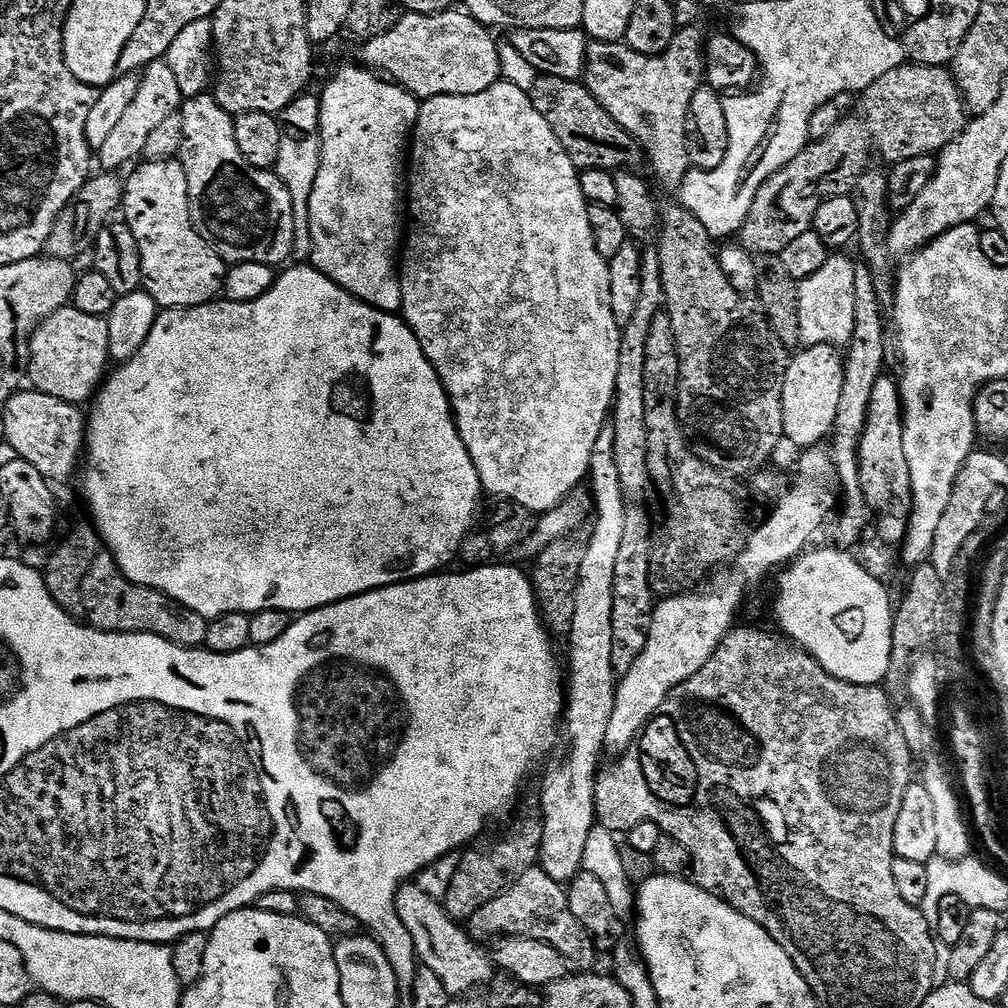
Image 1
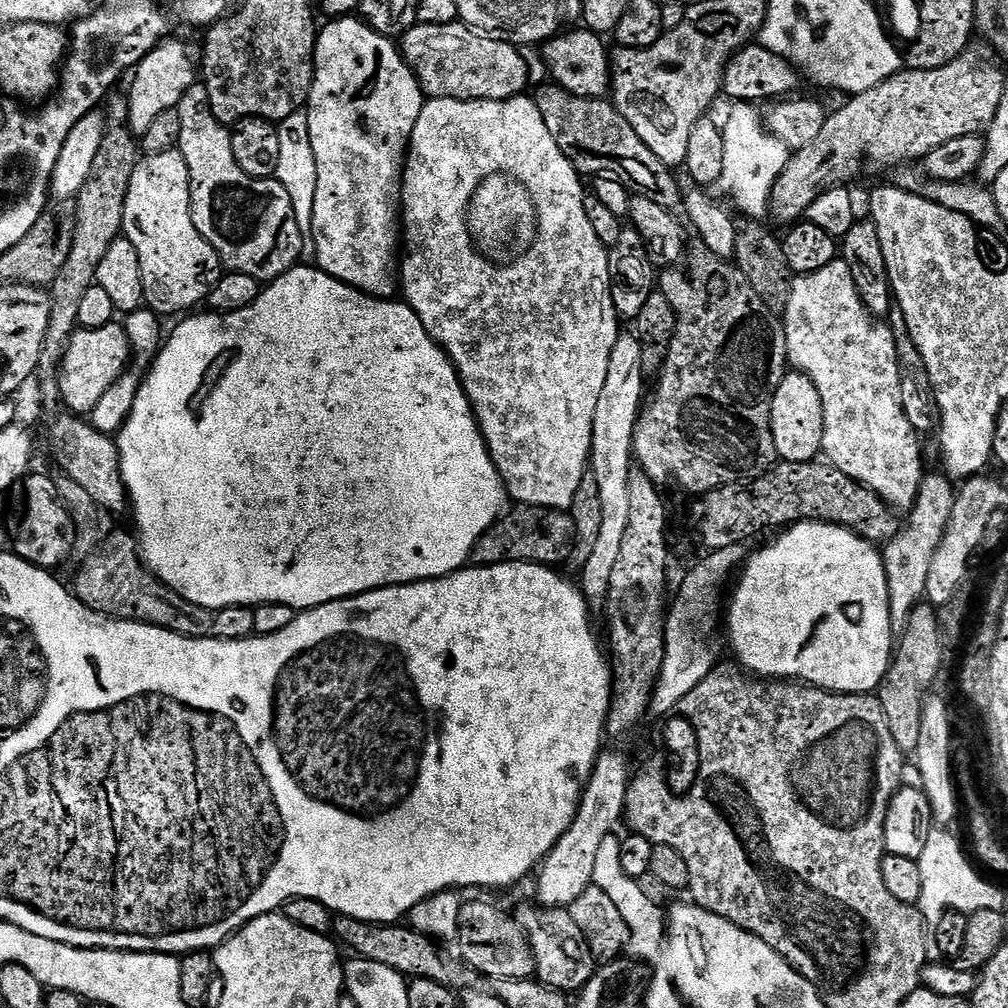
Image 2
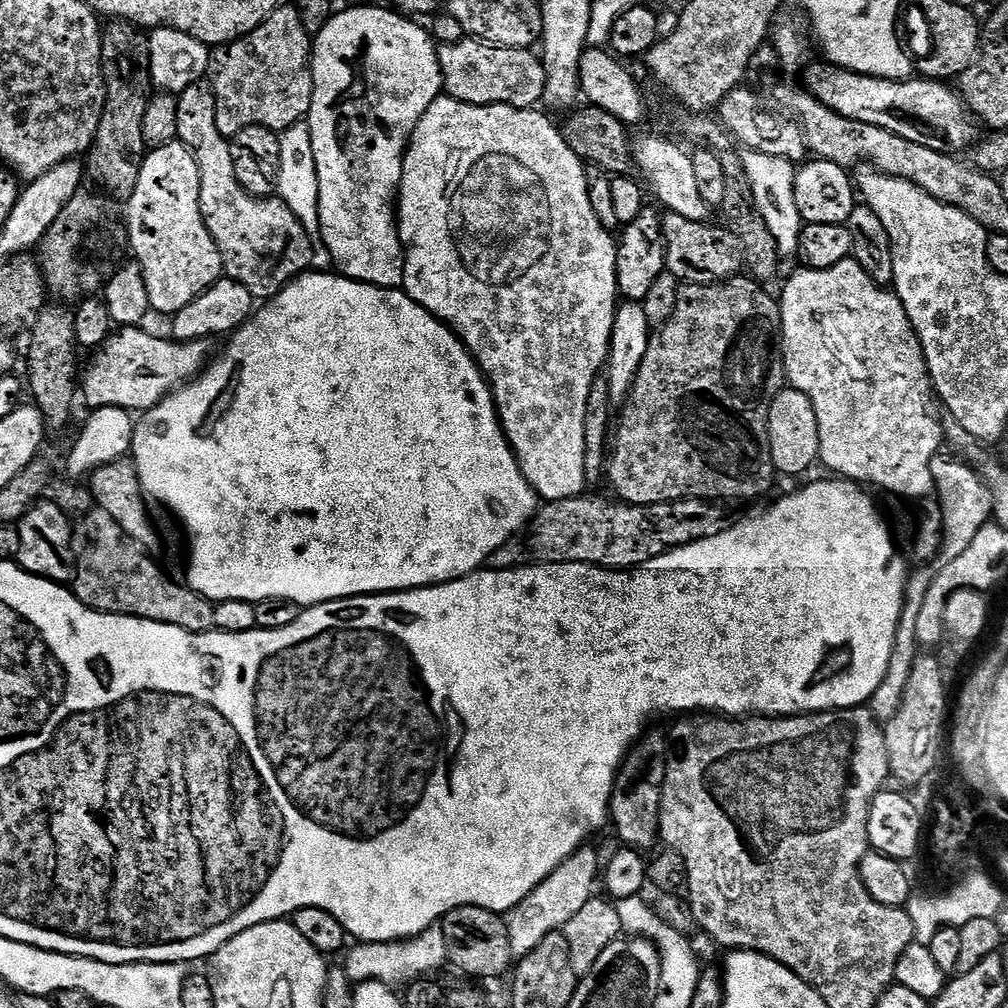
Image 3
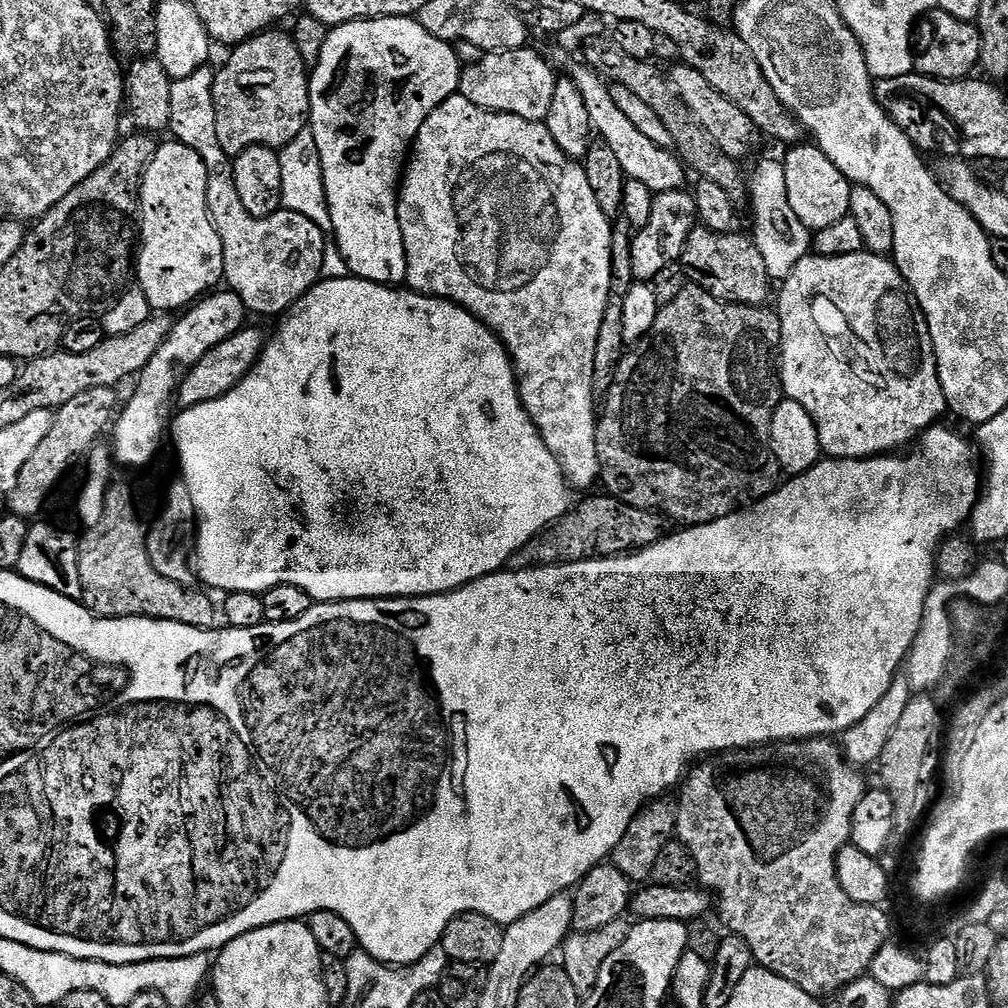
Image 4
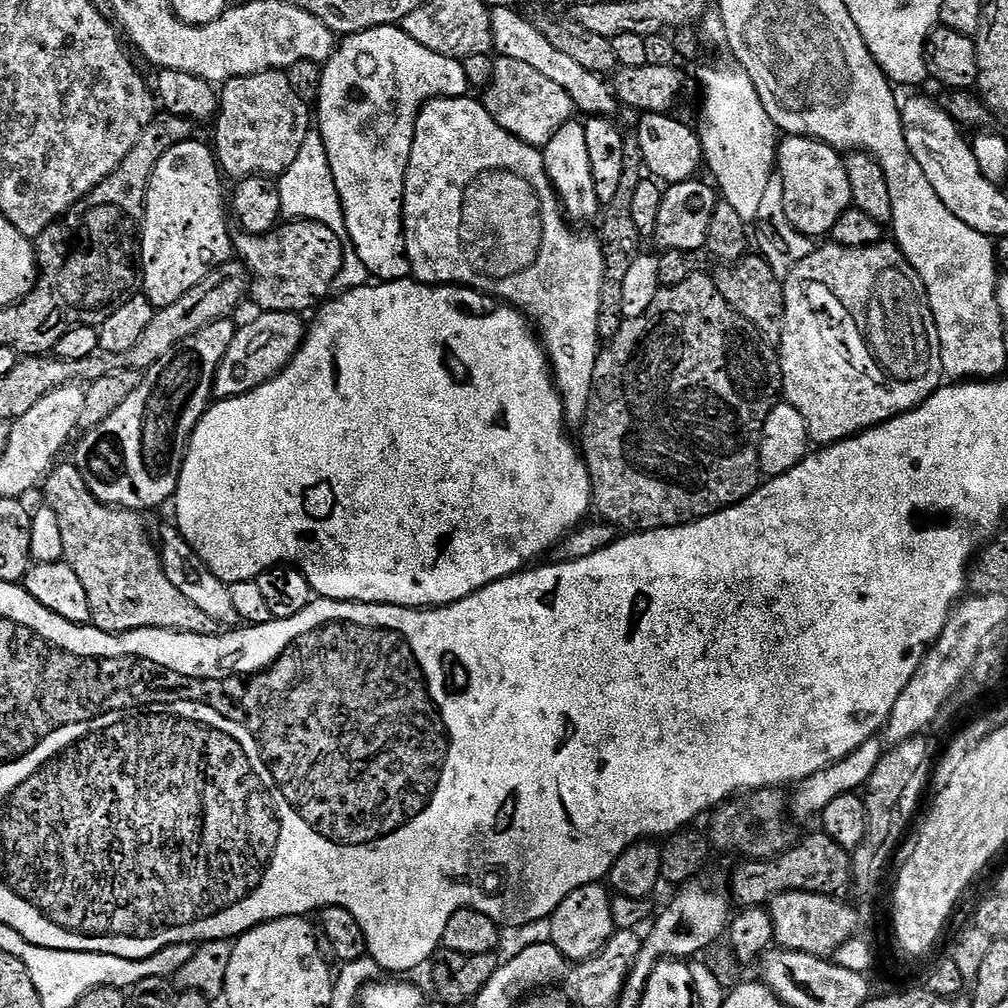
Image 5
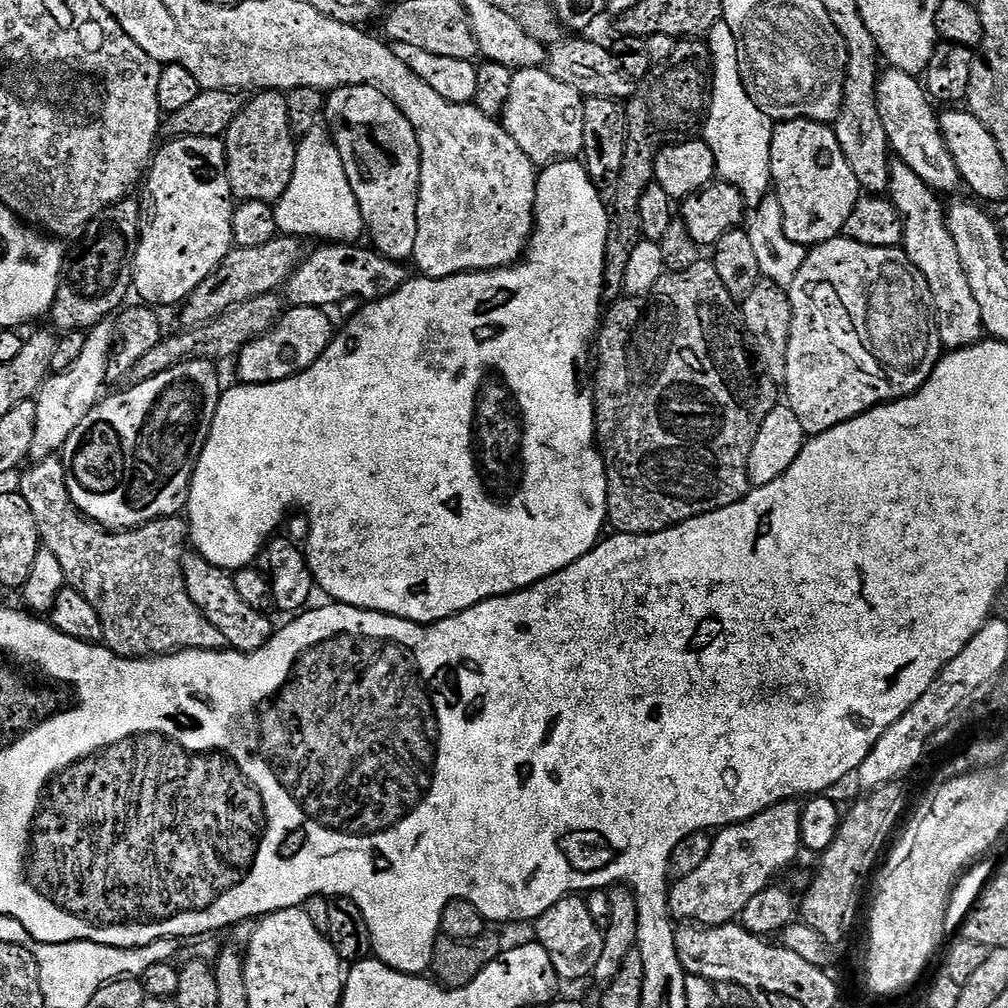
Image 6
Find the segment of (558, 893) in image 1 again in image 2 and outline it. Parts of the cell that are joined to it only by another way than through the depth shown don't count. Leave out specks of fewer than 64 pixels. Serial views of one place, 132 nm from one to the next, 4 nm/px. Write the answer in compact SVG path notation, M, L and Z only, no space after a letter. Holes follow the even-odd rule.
M531 903L515 909L514 915L524 933L528 935L536 959L535 979L548 988L553 988L555 992L579 993L581 988L588 985L598 967L597 961L590 954L590 946L586 946L568 908L546 908L539 903Z

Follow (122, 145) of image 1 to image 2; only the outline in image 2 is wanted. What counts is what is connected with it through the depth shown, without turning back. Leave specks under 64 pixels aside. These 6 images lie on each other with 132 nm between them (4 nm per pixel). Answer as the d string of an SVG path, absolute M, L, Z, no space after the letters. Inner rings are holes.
M173 38L165 39L155 45L151 50L145 52L140 63L136 65L132 76L132 89L126 92L128 97L128 126L137 137L146 134L161 114L166 110L176 109L182 102L182 94L190 90L198 82L198 64L188 57L188 48L179 44Z

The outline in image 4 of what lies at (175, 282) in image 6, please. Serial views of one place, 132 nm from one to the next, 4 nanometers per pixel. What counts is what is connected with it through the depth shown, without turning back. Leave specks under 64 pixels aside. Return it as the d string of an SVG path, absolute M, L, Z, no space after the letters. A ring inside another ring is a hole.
M179 142L161 143L154 158L144 171L140 182L140 206L138 209L138 259L134 264L134 276L138 287L146 294L153 313L176 314L196 303L224 280L224 251L222 238L212 224L206 202L206 166L202 158L190 146Z

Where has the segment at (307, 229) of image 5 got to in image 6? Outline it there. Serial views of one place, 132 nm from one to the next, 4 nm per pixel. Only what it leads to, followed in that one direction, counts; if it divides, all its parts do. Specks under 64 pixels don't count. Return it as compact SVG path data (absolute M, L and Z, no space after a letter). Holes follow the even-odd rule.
M328 242L316 253L309 255L297 268L286 285L286 300L289 305L298 308L331 309L331 304L340 304L343 300L352 300L357 296L360 302L381 300L394 290L398 290L410 278L403 263L388 260L371 247L360 248L356 244Z

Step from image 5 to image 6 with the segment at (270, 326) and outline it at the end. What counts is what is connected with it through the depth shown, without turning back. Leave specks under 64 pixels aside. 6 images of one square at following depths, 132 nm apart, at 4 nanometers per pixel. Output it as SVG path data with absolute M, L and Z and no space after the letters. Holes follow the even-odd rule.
M289 307L280 321L266 334L262 334L254 342L247 344L239 356L235 357L236 376L241 385L273 384L299 372L305 372L330 346L334 335L332 320L323 308Z

